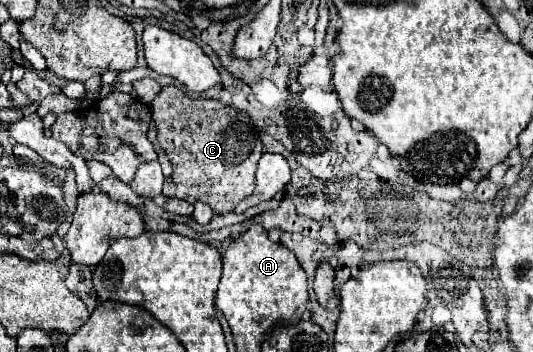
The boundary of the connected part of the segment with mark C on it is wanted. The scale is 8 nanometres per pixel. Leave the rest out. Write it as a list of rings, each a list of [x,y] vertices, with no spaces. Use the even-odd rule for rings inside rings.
[[[165,86],[161,94],[151,102],[151,114],[157,124],[157,138],[173,166],[173,174],[169,180],[165,180],[165,186],[163,186],[165,196],[181,198],[191,204],[205,202],[211,206],[215,214],[227,214],[243,198],[253,194],[255,168],[263,154],[263,144],[259,140],[259,130],[247,112],[241,112],[233,106],[225,106],[219,100],[189,98],[177,86]]]

